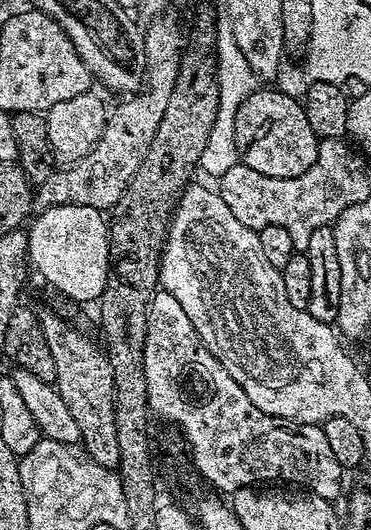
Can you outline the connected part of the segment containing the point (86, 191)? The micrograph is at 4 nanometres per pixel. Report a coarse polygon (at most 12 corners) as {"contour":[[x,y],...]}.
{"contour":[[145,26],[145,81],[88,155],[37,186],[39,210],[114,208],[168,111],[184,44]]}

